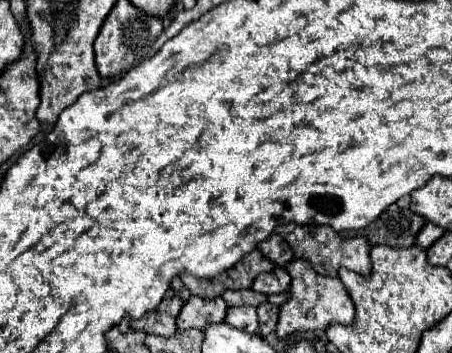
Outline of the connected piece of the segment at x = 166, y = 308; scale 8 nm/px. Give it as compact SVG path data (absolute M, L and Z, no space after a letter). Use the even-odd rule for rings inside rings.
M169 289L161 301L161 305L147 313L145 317L141 319L133 319L131 321L131 327L133 329L143 329L145 333L151 333L151 335L161 335L161 337L173 337L173 333L177 333L177 327L175 327L175 319L179 315L183 307L183 301L179 297L177 291Z

